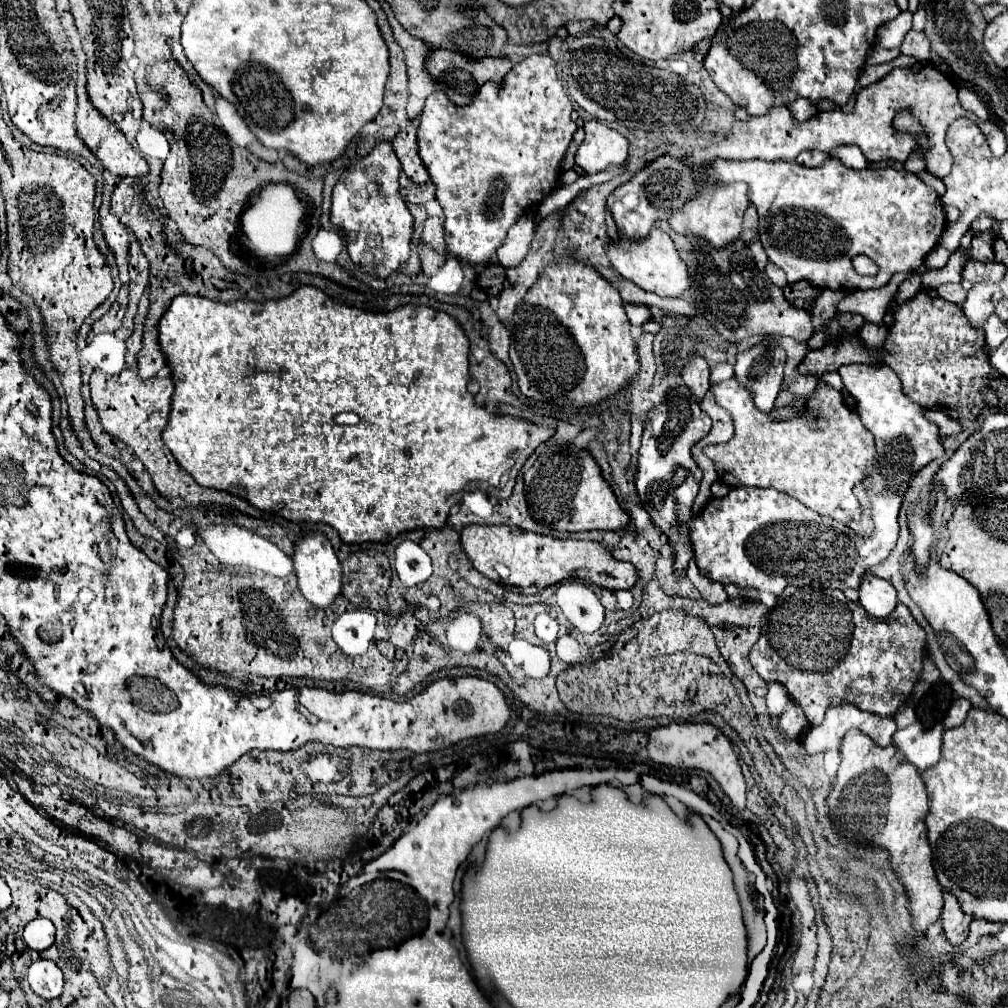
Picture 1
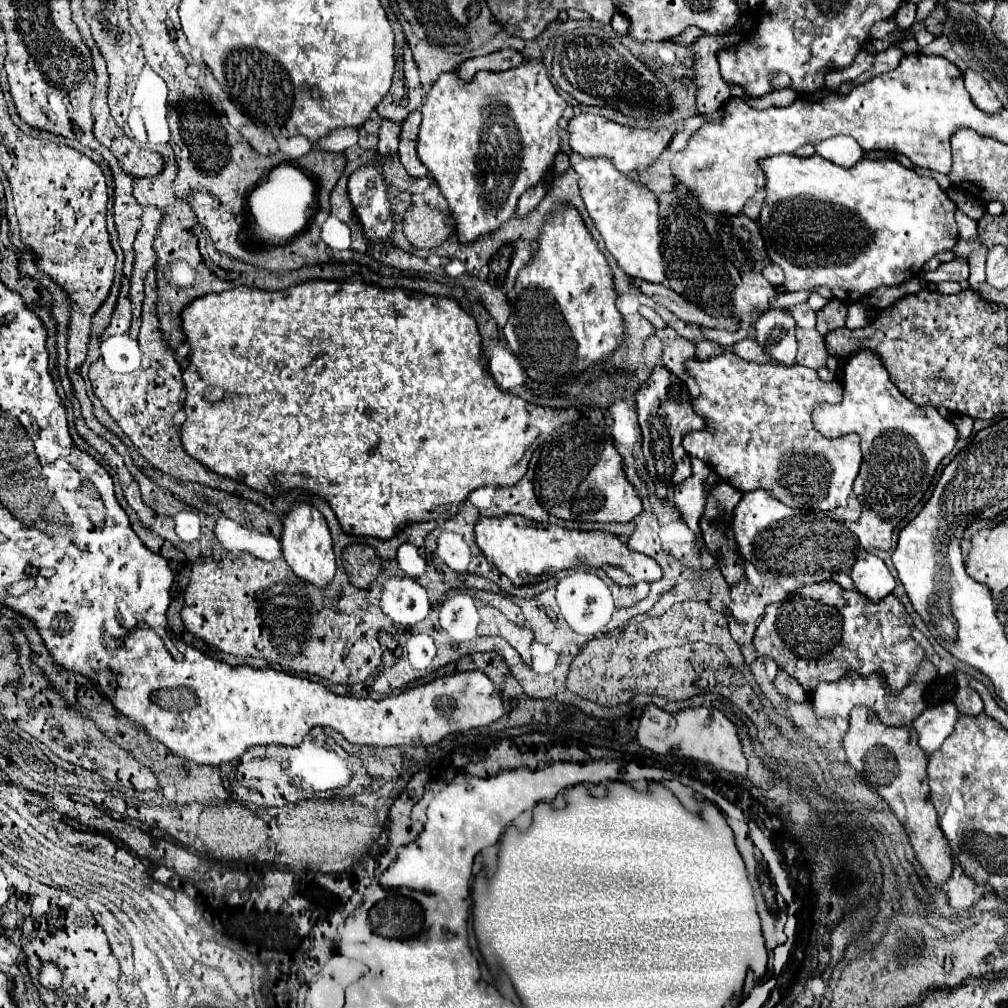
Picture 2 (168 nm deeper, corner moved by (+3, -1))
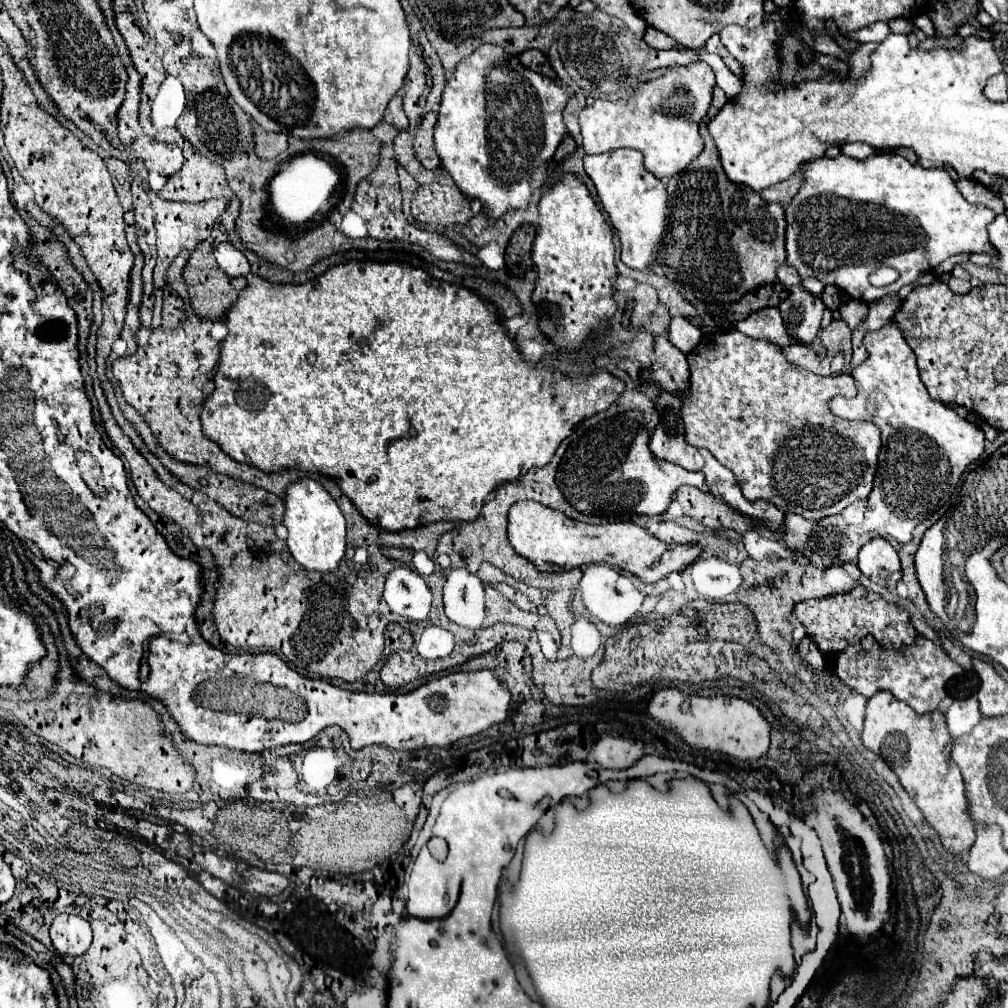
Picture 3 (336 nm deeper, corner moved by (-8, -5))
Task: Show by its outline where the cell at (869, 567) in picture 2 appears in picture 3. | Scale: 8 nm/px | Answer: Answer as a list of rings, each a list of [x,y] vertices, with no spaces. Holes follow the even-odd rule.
[[[873,539],[859,551],[857,567],[873,583],[895,589],[903,577],[897,551],[885,539]]]

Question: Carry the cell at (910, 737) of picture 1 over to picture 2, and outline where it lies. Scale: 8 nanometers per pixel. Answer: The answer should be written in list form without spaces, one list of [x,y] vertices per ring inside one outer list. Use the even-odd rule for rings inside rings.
[[[952,701],[930,705],[914,723],[912,727],[918,731],[920,747],[930,755],[942,747],[942,741],[954,731],[960,713]]]

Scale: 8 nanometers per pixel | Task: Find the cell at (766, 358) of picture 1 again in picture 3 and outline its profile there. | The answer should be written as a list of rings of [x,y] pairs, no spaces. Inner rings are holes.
[[[801,285],[789,289],[789,297],[779,305],[781,317],[789,335],[799,345],[811,345],[821,327],[825,305],[821,299],[807,293]]]

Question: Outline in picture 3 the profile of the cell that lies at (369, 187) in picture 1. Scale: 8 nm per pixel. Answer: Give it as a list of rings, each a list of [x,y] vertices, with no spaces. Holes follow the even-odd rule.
[[[403,89],[397,91],[397,95],[391,99],[391,103],[387,105],[387,111],[385,111],[385,119],[393,123],[393,127],[397,127],[397,131],[407,131],[409,129],[409,123],[407,123],[407,117],[403,113],[403,107],[401,107],[401,95],[403,95]]]

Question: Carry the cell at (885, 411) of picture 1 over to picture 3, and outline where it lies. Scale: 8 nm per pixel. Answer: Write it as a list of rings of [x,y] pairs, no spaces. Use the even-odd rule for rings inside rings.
[[[895,323],[865,333],[863,345],[867,347],[869,357],[851,373],[857,385],[857,395],[853,399],[834,397],[829,402],[829,411],[843,421],[871,421],[881,429],[883,447],[873,483],[873,501],[881,503],[873,503],[867,509],[863,525],[845,525],[845,529],[839,515],[821,521],[807,521],[801,515],[783,511],[785,521],[775,523],[773,527],[767,519],[751,519],[755,531],[765,527],[779,531],[793,551],[803,553],[811,561],[823,559],[831,565],[855,563],[859,547],[873,537],[893,537],[901,545],[909,543],[913,529],[951,497],[965,467],[983,453],[985,441],[979,425],[961,419],[943,403],[929,399],[917,373],[915,355],[903,341]],[[817,527],[835,527],[841,537],[831,537],[831,529]]]

